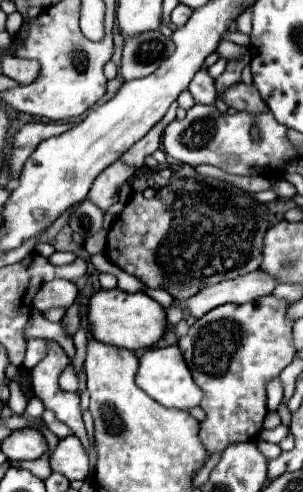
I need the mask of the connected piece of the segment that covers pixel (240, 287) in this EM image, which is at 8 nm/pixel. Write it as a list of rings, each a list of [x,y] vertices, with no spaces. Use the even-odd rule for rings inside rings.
[[[263,270],[249,272],[245,276],[237,276],[237,280],[227,280],[209,288],[203,288],[197,296],[181,302],[183,310],[189,310],[193,316],[201,318],[209,310],[233,302],[233,304],[245,304],[249,300],[255,300],[257,296],[271,294],[279,280]]]

